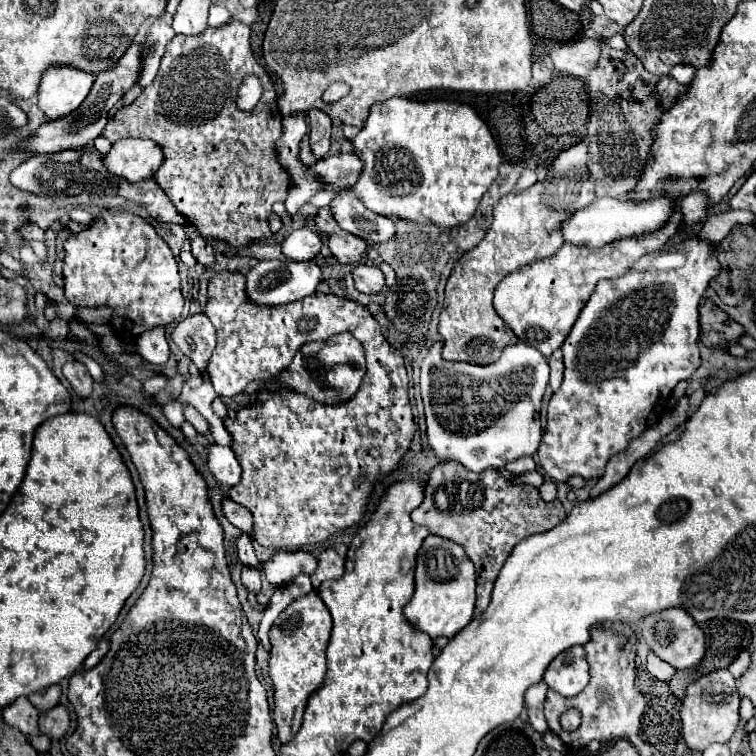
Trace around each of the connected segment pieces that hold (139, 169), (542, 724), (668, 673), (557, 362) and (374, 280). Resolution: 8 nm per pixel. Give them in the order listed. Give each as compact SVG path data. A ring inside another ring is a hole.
M121 139L103 159L111 175L137 183L149 179L163 163L163 151L149 139Z
M541 681L537 685L531 685L525 693L525 707L527 707L527 713L529 713L529 721L531 721L533 729L539 731L539 733L547 731L547 721L545 721L545 715L543 715L543 701L545 701L547 689L549 687Z
M655 653L647 655L647 671L657 677L659 681L669 681L673 677L673 667L669 663L665 663L663 659L659 659Z
M561 349L553 351L553 355L549 357L549 367L551 367L551 389L557 391L561 387L561 381L563 381L563 355L561 355Z
M357 265L353 269L353 281L355 281L355 289L367 295L381 293L385 285L385 277L379 271L379 267L371 267L371 265Z

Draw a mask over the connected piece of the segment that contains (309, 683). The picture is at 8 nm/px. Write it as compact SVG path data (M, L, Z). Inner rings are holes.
M311 591L309 595L293 601L269 629L269 641L271 641L269 677L275 687L273 721L281 743L291 741L293 735L299 731L307 699L311 697L313 691L321 687L325 679L325 669L327 669L325 649L331 639L331 627L333 625L329 609L319 599L317 591Z

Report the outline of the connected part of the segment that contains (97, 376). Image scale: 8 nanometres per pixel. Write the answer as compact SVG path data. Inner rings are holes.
M76 353L75 358L78 360L82 360L81 362L87 366L90 370L89 374L92 376L94 381L102 382L103 381L103 370L102 367L97 364L97 362L93 359L90 359L88 356L84 356L82 353ZM87 357L87 358L86 358Z

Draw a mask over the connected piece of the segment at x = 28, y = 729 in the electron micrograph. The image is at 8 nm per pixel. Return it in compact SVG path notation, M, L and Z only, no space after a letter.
M19 697L15 703L3 709L3 719L7 725L17 727L19 731L27 733L29 741L37 741L39 753L49 753L51 739L39 731L37 717L39 717L39 711L29 703L27 697Z

